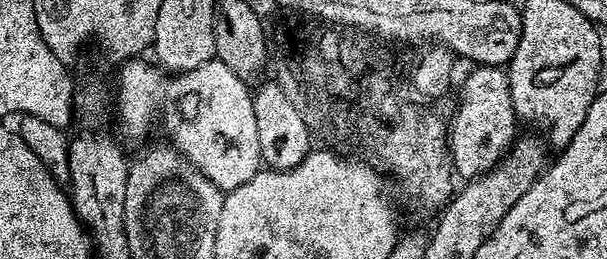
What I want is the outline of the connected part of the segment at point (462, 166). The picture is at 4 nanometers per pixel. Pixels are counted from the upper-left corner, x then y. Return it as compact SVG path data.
M482 65L472 66L470 70L463 83L463 92L459 95L455 120L449 123L451 161L454 170L460 176L463 174L467 181L497 167L502 159L507 158L517 138L517 120L506 70L503 67Z

